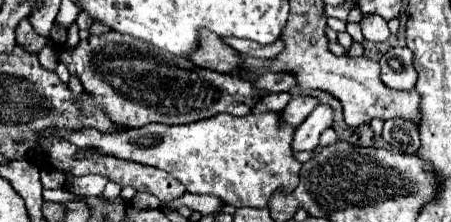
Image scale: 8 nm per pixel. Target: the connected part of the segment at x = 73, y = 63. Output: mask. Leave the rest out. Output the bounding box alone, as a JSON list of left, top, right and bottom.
[58,31,256,129]

